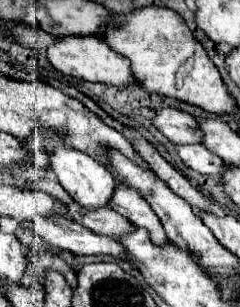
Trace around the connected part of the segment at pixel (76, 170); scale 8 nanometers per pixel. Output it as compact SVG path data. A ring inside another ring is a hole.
M59 144L57 148L53 148L49 152L49 166L55 172L59 184L85 208L103 208L109 204L113 188L115 188L115 180L111 176L111 172L103 166L97 164L91 156L85 156L83 152L77 152L75 148L65 148L63 144Z

